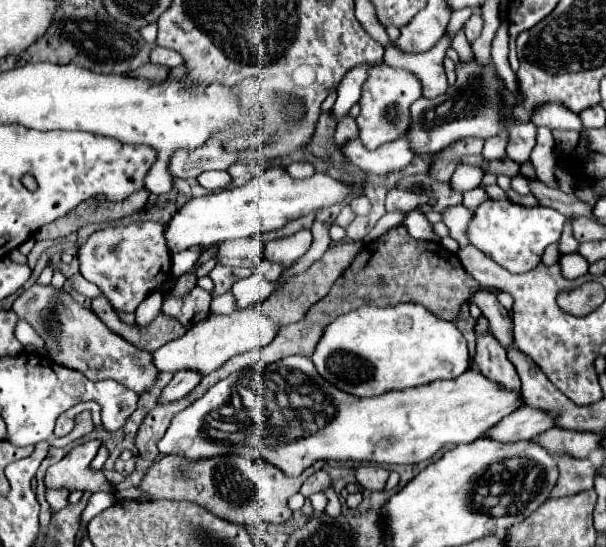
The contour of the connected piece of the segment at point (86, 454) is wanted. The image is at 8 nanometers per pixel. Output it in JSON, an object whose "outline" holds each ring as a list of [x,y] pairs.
{"outline":[[[91,440],[72,449],[62,461],[51,465],[44,476],[44,486],[48,490],[90,490],[90,492],[110,492],[116,488],[104,478],[102,472],[90,470],[90,463],[96,456],[101,442]]]}

